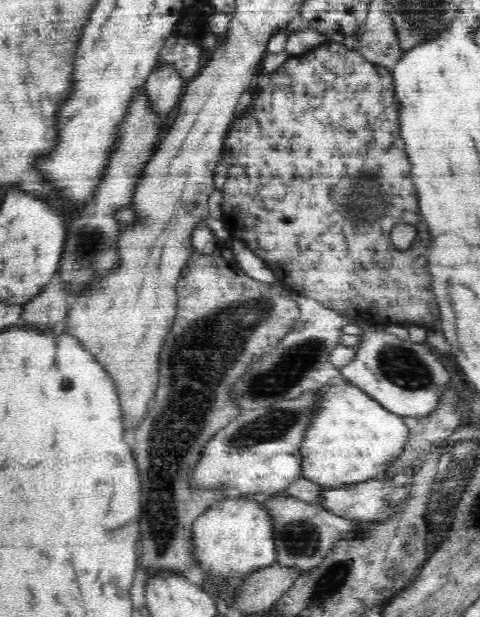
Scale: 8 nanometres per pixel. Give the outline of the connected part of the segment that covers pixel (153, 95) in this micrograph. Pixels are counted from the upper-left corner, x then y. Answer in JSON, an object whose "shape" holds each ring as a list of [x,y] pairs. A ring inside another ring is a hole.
{"shape":[[[167,63],[157,64],[154,71],[148,75],[144,85],[146,96],[159,117],[172,115],[172,109],[176,107],[180,98],[182,85],[184,83],[175,69]]]}

